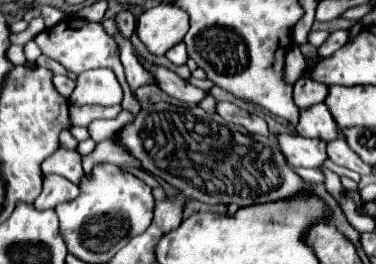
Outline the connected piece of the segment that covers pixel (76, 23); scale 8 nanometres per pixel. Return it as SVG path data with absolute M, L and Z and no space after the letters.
M67 16L63 22L59 22L57 26L53 26L51 30L43 30L41 34L35 36L35 42L37 46L41 48L41 52L47 56L47 58L53 58L57 62L61 62L69 72L73 74L81 74L85 70L91 70L91 68L109 68L115 72L121 88L123 88L123 102L121 102L121 108L123 110L129 110L133 116L141 110L139 108L139 102L133 98L127 82L125 82L125 76L123 76L123 64L119 60L119 44L115 40L115 36L107 34L103 24L101 22L89 22L89 20L83 20L83 18L75 18L75 16Z

